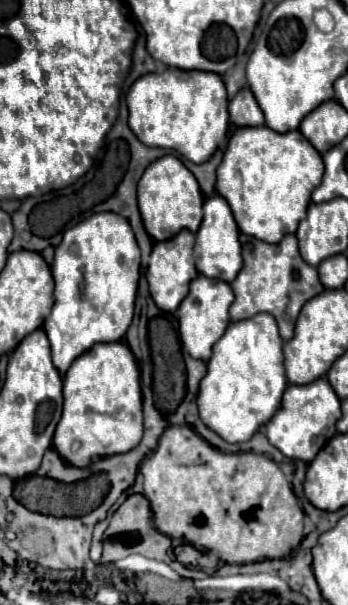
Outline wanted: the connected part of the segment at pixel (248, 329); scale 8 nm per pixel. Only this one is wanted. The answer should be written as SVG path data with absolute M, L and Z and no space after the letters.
M258 313L252 319L230 323L222 339L214 345L208 373L200 381L200 419L228 443L248 441L262 425L266 425L266 419L278 411L286 387L282 337L276 319L270 313Z

